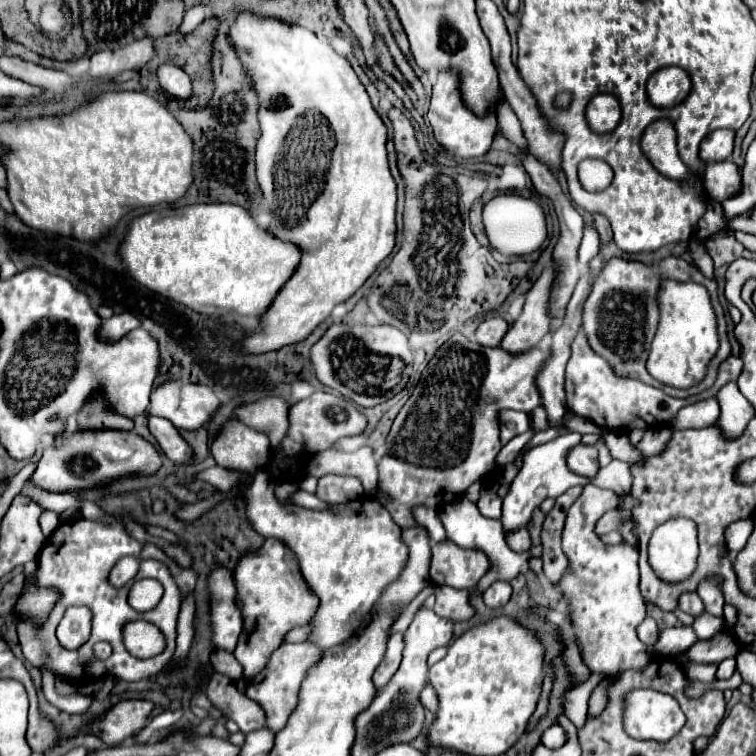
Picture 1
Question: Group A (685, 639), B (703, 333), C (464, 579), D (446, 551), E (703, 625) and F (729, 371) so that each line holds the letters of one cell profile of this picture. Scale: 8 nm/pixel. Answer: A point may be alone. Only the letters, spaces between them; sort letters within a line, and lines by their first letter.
A
B
C D
E
F

